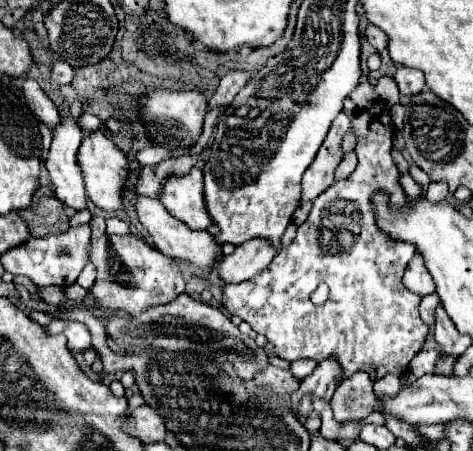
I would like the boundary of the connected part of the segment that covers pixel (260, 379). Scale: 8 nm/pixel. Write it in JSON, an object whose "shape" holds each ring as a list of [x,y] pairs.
{"shape":[[[269,365],[263,373],[257,373],[251,381],[255,385],[271,385],[271,389],[275,389],[279,395],[289,395],[299,387],[299,381],[289,371],[277,369],[273,365]]]}

